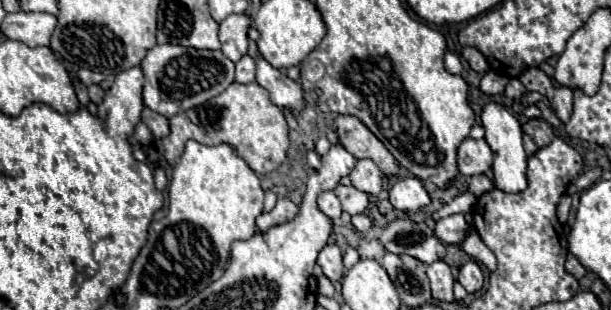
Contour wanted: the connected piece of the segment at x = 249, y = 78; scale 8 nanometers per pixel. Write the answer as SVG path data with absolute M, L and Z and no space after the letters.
M245 54L235 64L235 82L239 82L239 84L255 82L255 62L253 62L253 58L249 54Z

